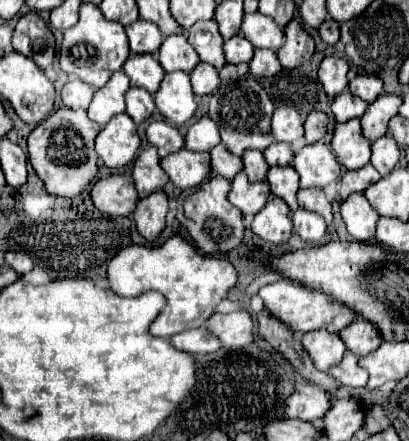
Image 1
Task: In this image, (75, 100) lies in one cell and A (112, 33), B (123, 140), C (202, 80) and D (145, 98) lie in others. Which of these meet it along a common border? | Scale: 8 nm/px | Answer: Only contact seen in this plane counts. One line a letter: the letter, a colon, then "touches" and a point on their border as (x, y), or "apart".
A: touches (82, 81)
B: apart
C: apart
D: apart

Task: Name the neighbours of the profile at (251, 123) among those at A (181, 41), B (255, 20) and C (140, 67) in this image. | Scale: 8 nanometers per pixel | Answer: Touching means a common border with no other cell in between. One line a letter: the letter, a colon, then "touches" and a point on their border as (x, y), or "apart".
A: apart
B: apart
C: apart

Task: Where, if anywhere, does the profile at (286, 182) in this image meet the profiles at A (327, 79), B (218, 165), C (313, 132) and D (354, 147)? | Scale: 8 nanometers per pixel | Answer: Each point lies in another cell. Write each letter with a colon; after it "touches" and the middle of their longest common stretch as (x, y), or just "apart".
A: apart
B: apart
C: apart
D: apart

